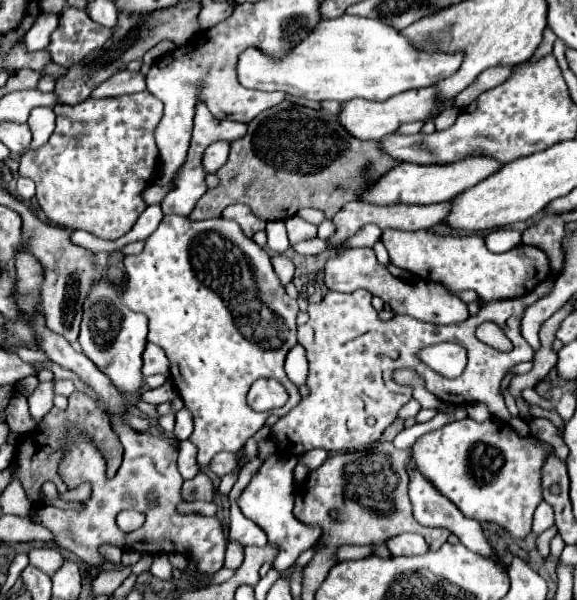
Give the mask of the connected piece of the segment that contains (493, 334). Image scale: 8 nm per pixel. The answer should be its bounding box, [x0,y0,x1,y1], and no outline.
[476,323,512,351]

